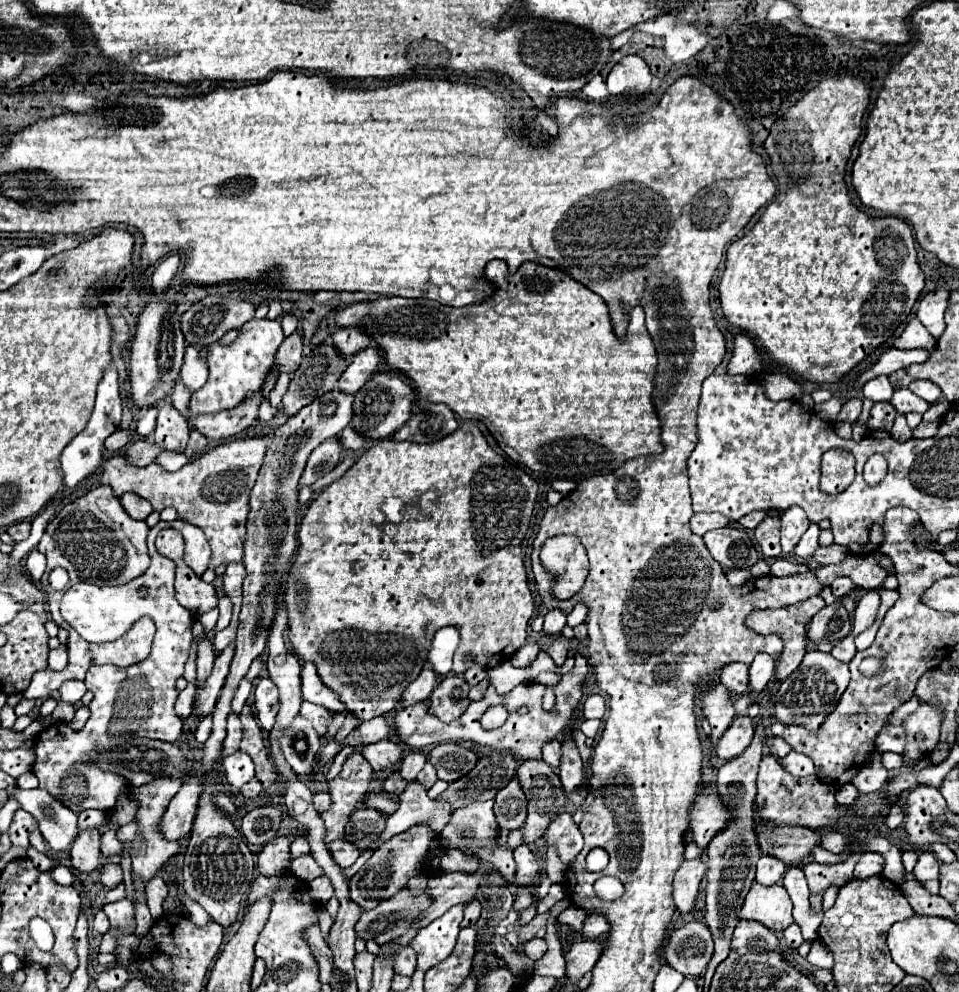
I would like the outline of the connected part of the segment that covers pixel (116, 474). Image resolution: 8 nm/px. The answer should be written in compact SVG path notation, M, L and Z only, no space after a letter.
M235 438L227 444L207 450L205 454L197 456L175 472L167 472L155 462L145 468L135 468L129 466L125 458L113 456L105 460L99 484L109 486L117 498L127 492L139 494L141 498L149 500L153 510L157 512L167 506L173 506L181 518L203 530L213 550L209 568L217 568L223 562L241 562L243 558L249 494L263 464L267 442L269 438Z

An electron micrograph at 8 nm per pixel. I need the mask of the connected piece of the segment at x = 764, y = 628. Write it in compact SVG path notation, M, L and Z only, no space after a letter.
M809 598L805 602L797 602L797 604L781 606L781 608L756 610L746 618L747 628L755 630L757 634L771 634L771 632L779 632L781 640L783 640L783 652L779 656L777 668L775 668L775 680L785 680L793 670L797 670L797 666L801 664L803 656L805 656L805 648L807 648L807 622L825 606L823 598Z

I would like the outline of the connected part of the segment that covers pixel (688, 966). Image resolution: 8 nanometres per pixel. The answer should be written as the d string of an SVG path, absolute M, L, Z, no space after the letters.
M693 920L673 930L665 938L661 950L665 962L677 972L683 976L699 976L713 956L713 938L703 922Z

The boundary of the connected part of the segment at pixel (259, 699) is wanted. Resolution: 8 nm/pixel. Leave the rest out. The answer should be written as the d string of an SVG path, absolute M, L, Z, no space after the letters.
M269 678L259 680L255 688L255 708L257 708L257 718L261 722L261 728L271 732L275 726L275 716L279 712L279 692L273 680Z

